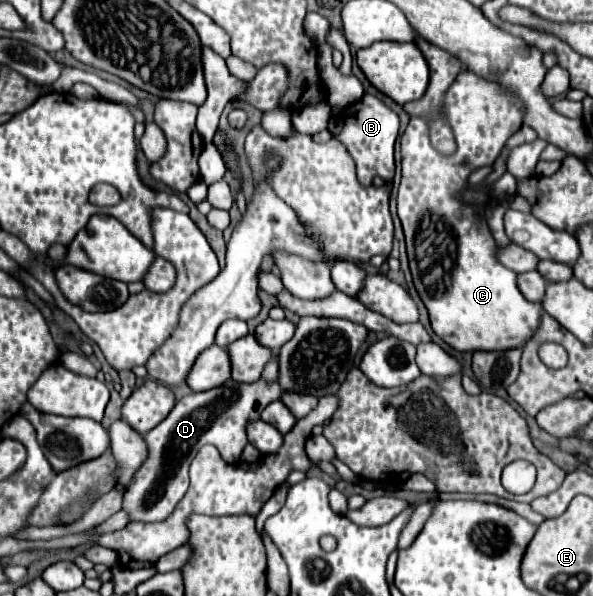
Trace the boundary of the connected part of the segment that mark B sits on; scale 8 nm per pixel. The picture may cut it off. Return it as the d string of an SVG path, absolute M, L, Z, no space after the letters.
M364 95L360 101L356 101L354 105L346 107L342 111L342 125L344 127L340 129L340 133L334 135L334 139L338 139L346 147L350 157L354 159L358 181L364 187L372 185L374 177L392 181L392 177L394 177L394 143L398 137L398 115L390 107L386 107L378 97Z

